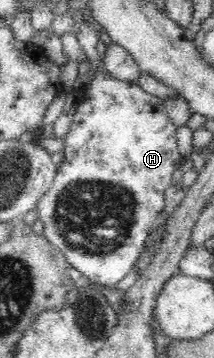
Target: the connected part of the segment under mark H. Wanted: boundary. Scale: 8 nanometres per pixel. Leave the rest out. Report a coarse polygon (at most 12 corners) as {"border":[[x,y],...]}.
{"border":[[138,80],[83,86],[43,234],[93,284],[136,266],[180,162]]}

